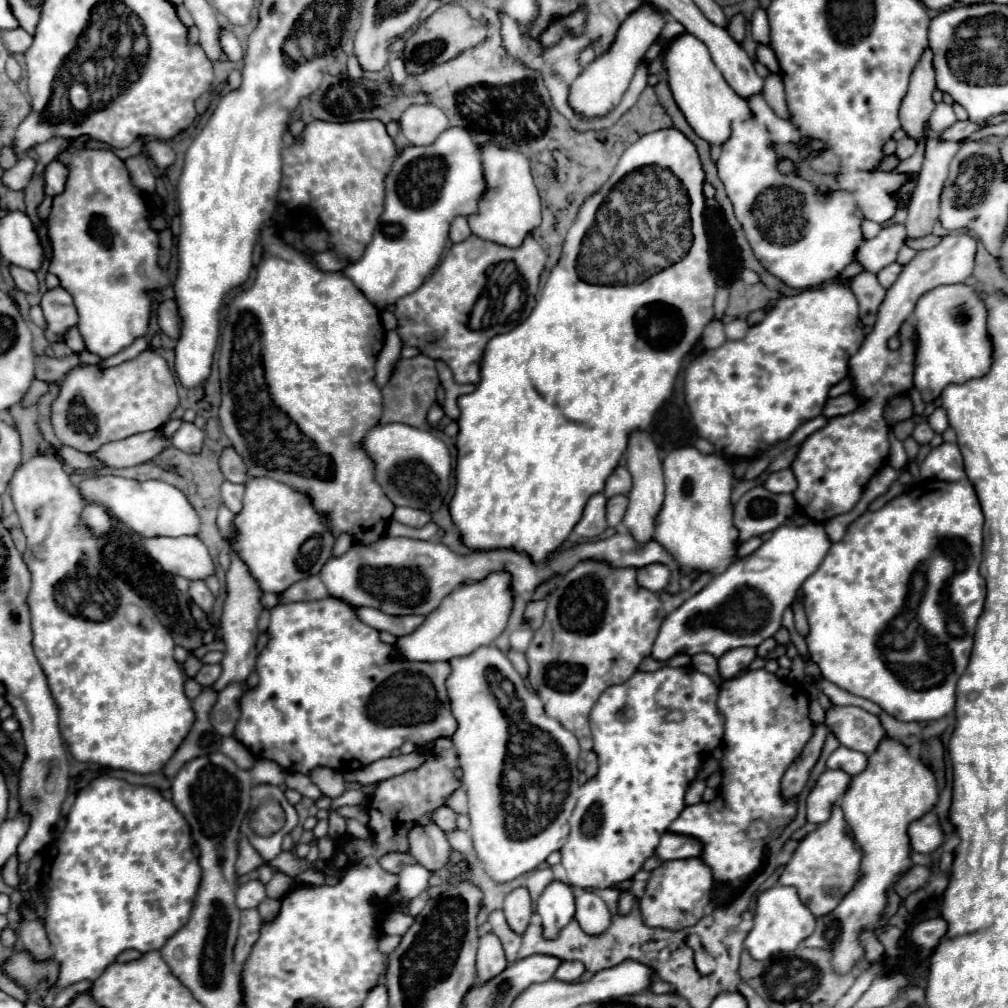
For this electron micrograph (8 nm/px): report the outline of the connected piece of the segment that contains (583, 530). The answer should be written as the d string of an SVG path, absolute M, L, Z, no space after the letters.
M602 493L592 495L584 507L582 519L574 527L574 533L578 533L580 537L586 537L586 539L600 535L606 529L604 513L606 513L606 497Z

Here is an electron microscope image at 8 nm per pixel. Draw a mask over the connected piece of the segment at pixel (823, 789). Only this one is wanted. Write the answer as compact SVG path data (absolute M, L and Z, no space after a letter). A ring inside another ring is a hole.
M826 769L806 797L806 821L824 823L830 817L832 805L844 795L848 783L850 783L848 773Z

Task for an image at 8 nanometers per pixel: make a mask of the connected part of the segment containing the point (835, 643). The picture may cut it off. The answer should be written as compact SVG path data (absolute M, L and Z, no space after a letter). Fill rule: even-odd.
M968 479L924 481L914 490L888 501L882 509L866 511L852 521L844 537L832 543L820 569L802 583L804 611L810 627L806 645L822 677L852 695L870 699L898 721L932 721L950 713L956 703L956 681L968 667L976 621L984 607L984 577L978 571L982 525L984 515ZM948 581L950 601L958 607L958 635L948 631L948 619L944 609L940 609L940 591L948 589ZM906 627L912 627L912 645L898 647L906 639Z

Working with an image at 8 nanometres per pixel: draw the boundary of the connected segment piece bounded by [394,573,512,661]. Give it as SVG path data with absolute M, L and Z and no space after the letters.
M490 573L480 583L462 585L456 591L452 591L448 597L444 597L440 607L434 609L432 613L428 613L420 627L416 627L410 635L402 635L396 639L394 659L400 659L400 661L450 661L452 657L468 655L482 645L490 645L504 631L510 609L512 609L512 591L510 591L508 573Z

